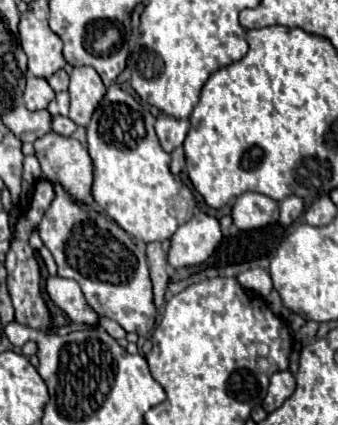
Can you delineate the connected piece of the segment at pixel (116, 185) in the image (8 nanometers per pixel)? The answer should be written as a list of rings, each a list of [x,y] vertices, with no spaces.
[[[110,85],[88,125],[88,153],[96,169],[94,171],[96,179],[92,185],[96,205],[112,221],[116,221],[128,235],[132,235],[142,243],[170,239],[182,223],[192,219],[192,209],[194,209],[192,191],[178,177],[170,173],[170,155],[160,147],[154,123],[156,119],[152,117],[152,113],[144,109],[130,93],[122,91],[118,85]]]

